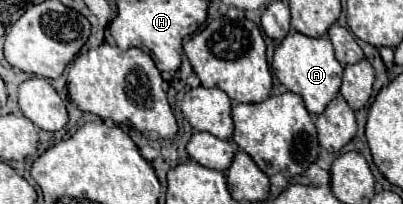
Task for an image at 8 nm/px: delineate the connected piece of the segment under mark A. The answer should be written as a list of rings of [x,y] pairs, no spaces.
[[[291,30],[283,38],[283,42],[275,48],[271,68],[273,68],[273,74],[277,76],[277,80],[285,88],[289,88],[291,92],[295,92],[303,98],[305,108],[313,116],[321,114],[325,110],[325,106],[339,94],[341,78],[343,78],[343,66],[335,58],[331,40],[327,36],[311,38],[311,36],[305,36],[305,34],[299,34],[299,32]]]

